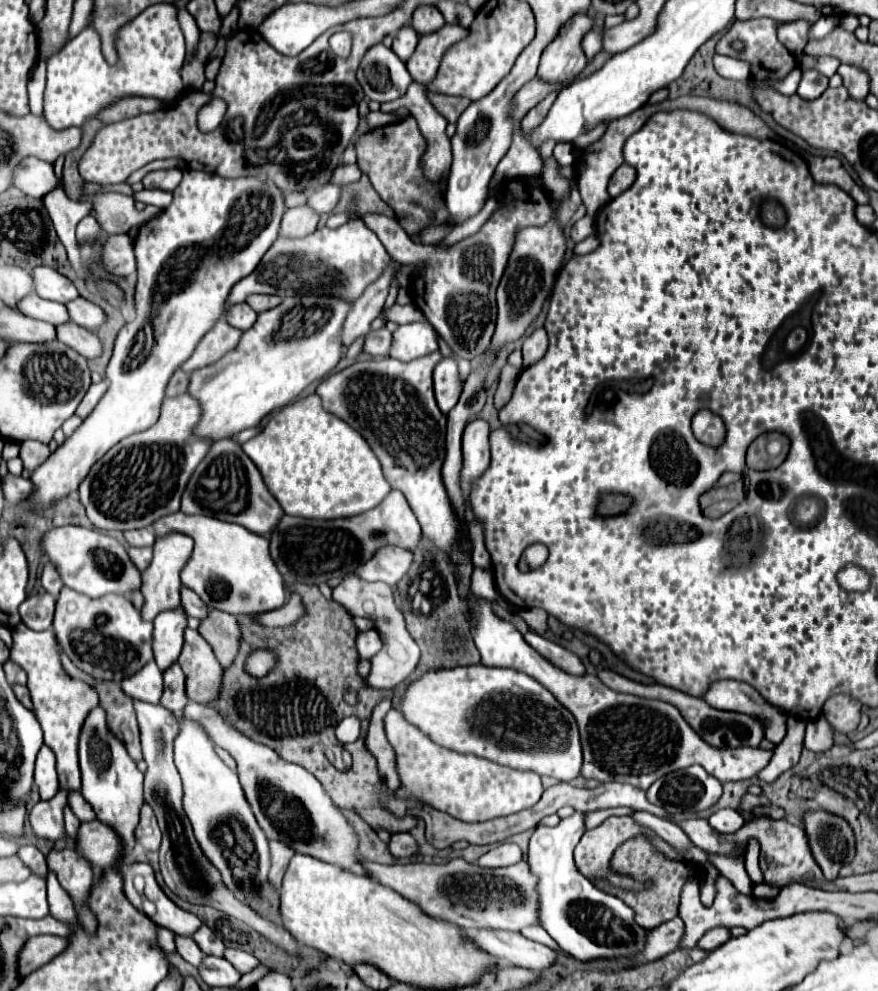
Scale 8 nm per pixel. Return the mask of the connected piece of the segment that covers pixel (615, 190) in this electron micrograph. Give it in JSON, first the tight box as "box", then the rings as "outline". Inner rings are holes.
{"box":[608,165,636,198],"outline":[[[622,165],[616,169],[616,173],[612,175],[608,184],[608,193],[611,198],[618,197],[620,193],[624,193],[632,183],[636,181],[636,169],[630,165]]]}

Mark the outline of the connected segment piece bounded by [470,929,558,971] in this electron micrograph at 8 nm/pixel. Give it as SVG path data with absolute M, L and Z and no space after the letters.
M478 929L478 931L472 931L470 937L482 951L494 955L496 959L516 967L530 969L530 971L550 969L558 957L554 949L542 943L530 941L520 933Z

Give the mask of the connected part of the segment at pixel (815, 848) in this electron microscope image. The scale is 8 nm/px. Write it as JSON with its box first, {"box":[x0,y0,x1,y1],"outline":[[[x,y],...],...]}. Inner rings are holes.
{"box":[802,811,856,881],"outline":[[[806,811],[802,821],[812,857],[828,881],[836,879],[840,867],[852,863],[856,855],[852,827],[846,823],[846,819],[826,811]]]}

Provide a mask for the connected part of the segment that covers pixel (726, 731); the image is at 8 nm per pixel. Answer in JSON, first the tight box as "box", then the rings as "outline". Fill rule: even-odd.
{"box":[598,671,764,747],"outline":[[[598,671],[598,677],[600,681],[606,685],[606,687],[612,687],[614,691],[620,691],[620,693],[632,693],[632,695],[638,695],[638,697],[646,697],[646,699],[660,699],[660,701],[668,701],[672,703],[674,707],[680,709],[682,717],[688,721],[688,725],[706,741],[710,743],[712,747],[758,747],[758,743],[762,741],[764,737],[764,725],[756,719],[756,717],[750,717],[750,715],[742,715],[742,713],[732,713],[732,711],[720,711],[720,709],[714,709],[710,707],[704,699],[696,699],[692,695],[686,695],[682,691],[676,691],[676,689],[670,689],[670,687],[664,687],[664,685],[642,685],[642,683],[636,683],[636,681],[630,681],[614,671]]]}

